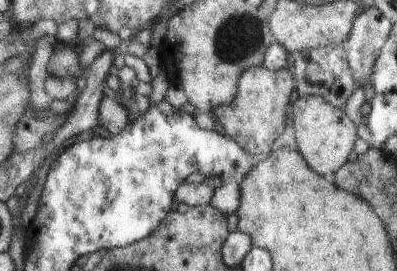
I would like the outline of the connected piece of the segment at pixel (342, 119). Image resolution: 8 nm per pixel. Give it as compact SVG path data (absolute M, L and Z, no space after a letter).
M319 96L297 97L292 103L292 120L297 150L308 159L308 165L312 165L316 173L322 177L333 175L347 163L356 141L356 125L342 108L332 106Z

